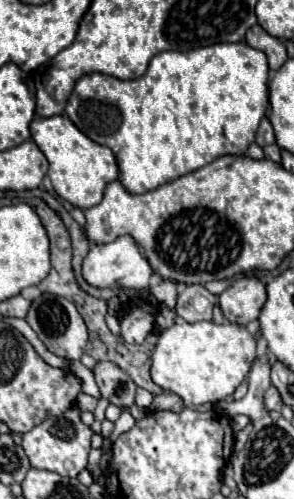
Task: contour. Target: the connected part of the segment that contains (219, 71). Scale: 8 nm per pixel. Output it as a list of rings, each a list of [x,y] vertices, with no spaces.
[[[221,42],[221,44],[211,44],[211,46],[203,46],[203,48],[195,48],[195,50],[185,50],[185,52],[179,52],[179,50],[167,50],[167,52],[159,52],[147,72],[137,78],[137,80],[119,80],[119,78],[113,78],[113,76],[107,76],[107,74],[101,74],[101,72],[91,72],[91,74],[85,74],[77,80],[69,100],[67,100],[67,106],[65,106],[65,114],[69,116],[69,120],[85,134],[89,136],[93,142],[97,144],[103,144],[103,146],[109,146],[115,156],[117,156],[117,162],[119,162],[119,172],[121,172],[121,182],[123,186],[127,186],[127,190],[131,190],[131,194],[143,194],[147,190],[155,190],[183,174],[189,174],[193,170],[199,170],[203,168],[205,164],[213,162],[215,158],[223,156],[223,154],[245,154],[247,152],[247,146],[255,140],[255,132],[257,132],[257,126],[259,126],[259,120],[267,114],[267,106],[269,106],[269,62],[267,62],[267,56],[261,52],[261,50],[255,50],[251,48],[247,42]]]

